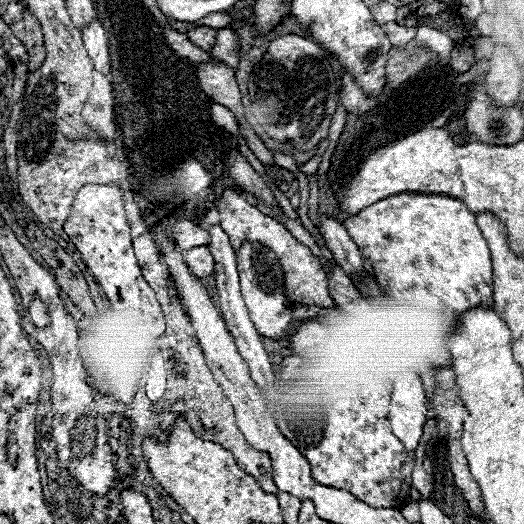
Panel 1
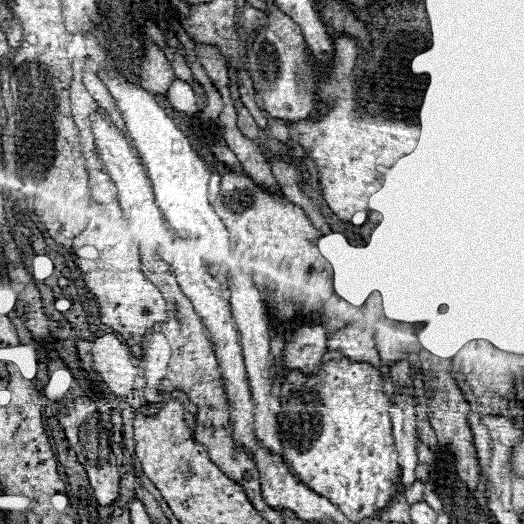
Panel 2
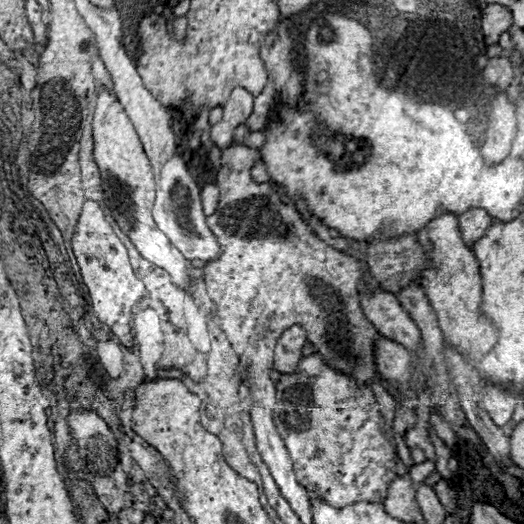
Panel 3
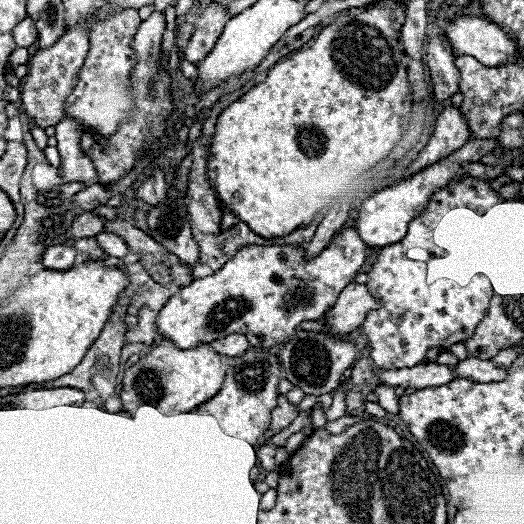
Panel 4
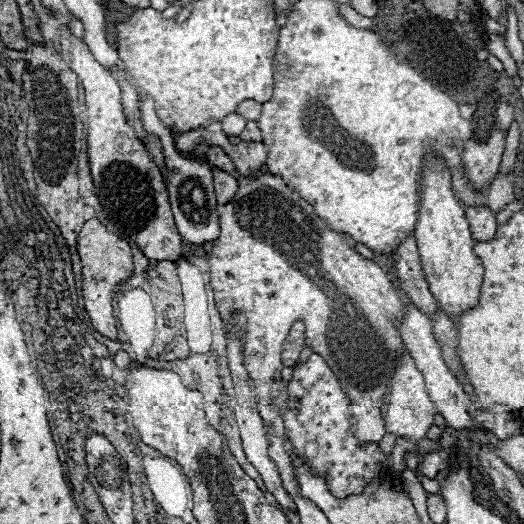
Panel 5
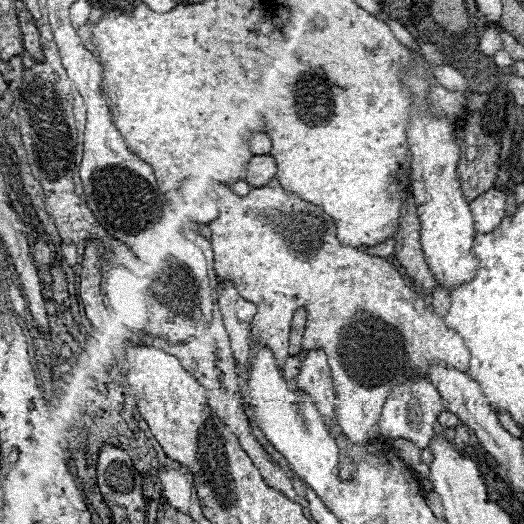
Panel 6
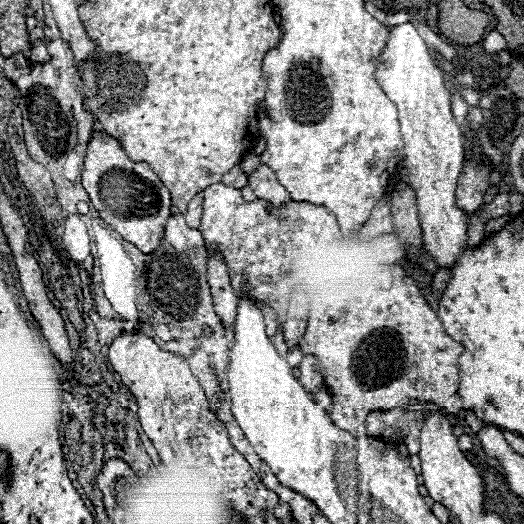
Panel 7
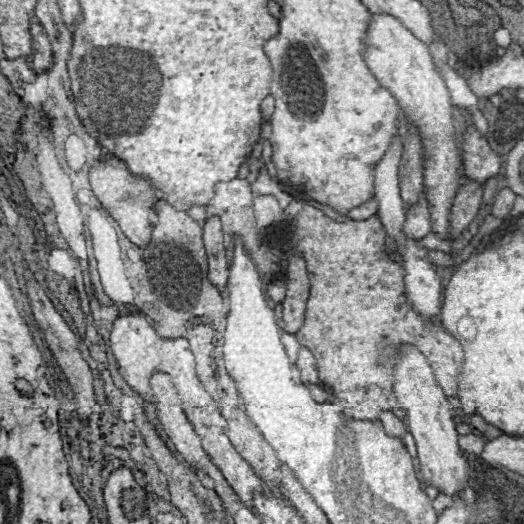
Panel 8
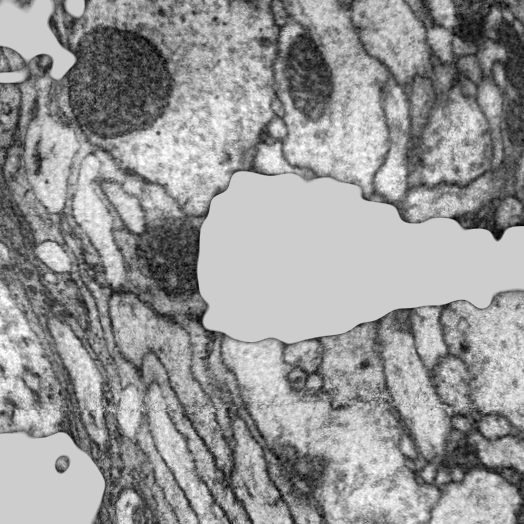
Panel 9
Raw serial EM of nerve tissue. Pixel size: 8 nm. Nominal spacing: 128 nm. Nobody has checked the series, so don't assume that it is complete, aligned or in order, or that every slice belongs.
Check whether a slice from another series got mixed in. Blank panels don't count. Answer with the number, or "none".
4

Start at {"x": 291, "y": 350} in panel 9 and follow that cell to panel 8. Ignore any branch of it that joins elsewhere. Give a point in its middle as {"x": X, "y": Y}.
{"x": 309, "y": 367}

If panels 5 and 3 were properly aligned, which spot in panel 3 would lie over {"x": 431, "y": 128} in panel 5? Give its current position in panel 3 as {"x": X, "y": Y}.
{"x": 433, "y": 126}

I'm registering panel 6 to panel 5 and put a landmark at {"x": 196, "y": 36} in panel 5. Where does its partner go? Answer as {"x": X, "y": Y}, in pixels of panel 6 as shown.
{"x": 193, "y": 41}

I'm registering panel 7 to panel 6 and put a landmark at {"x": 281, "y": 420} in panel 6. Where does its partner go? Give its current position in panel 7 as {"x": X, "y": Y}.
{"x": 278, "y": 425}

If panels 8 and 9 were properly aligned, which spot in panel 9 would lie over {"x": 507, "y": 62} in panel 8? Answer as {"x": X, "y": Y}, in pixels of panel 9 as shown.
{"x": 510, "y": 51}

